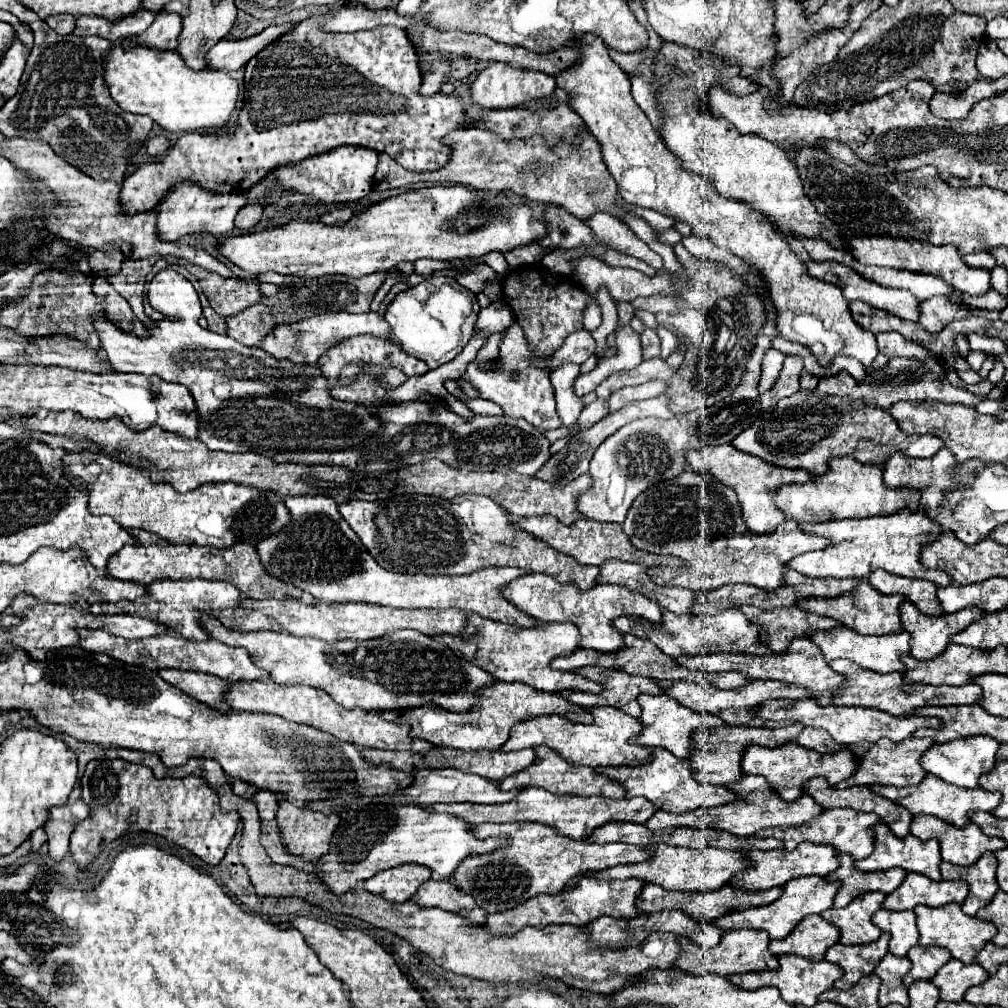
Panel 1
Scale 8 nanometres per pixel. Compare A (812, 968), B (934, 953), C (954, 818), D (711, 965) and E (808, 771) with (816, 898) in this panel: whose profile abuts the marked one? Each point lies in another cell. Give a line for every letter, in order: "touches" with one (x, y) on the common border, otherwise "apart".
A: apart
B: apart
C: apart
D: touches (750, 928)
E: apart

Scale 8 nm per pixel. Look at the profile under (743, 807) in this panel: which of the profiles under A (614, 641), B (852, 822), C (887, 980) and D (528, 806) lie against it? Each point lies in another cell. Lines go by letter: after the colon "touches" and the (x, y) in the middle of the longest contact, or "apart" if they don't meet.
A: apart
B: touches (793, 825)
C: apart
D: touches (651, 817)

